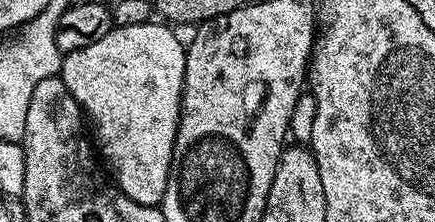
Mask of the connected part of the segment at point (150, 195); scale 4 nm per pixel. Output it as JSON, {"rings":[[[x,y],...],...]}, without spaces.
{"rings":[[[157,24],[113,28],[110,33],[103,35],[103,39],[64,54],[59,75],[63,83],[67,83],[67,91],[71,91],[81,105],[82,114],[92,122],[91,129],[97,132],[96,144],[100,156],[102,153],[106,163],[113,168],[112,180],[117,188],[135,199],[135,203],[160,206],[167,191],[177,124],[181,118],[186,46],[183,41],[181,45],[168,24]]]}

